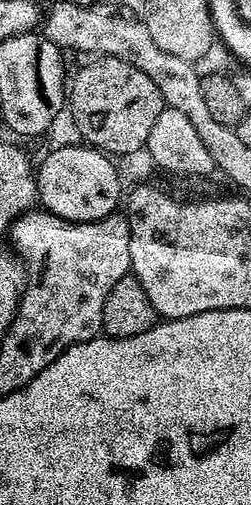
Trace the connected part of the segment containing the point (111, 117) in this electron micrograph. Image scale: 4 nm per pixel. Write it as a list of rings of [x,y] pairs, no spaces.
[[[114,55],[93,57],[85,62],[89,63],[83,64],[74,75],[72,72],[71,84],[67,89],[67,111],[73,114],[74,125],[77,126],[78,133],[85,138],[82,140],[88,146],[113,157],[142,150],[151,133],[151,125],[155,125],[159,113],[166,108],[155,81],[151,81],[151,77],[143,73],[143,69],[135,69],[135,65]]]

